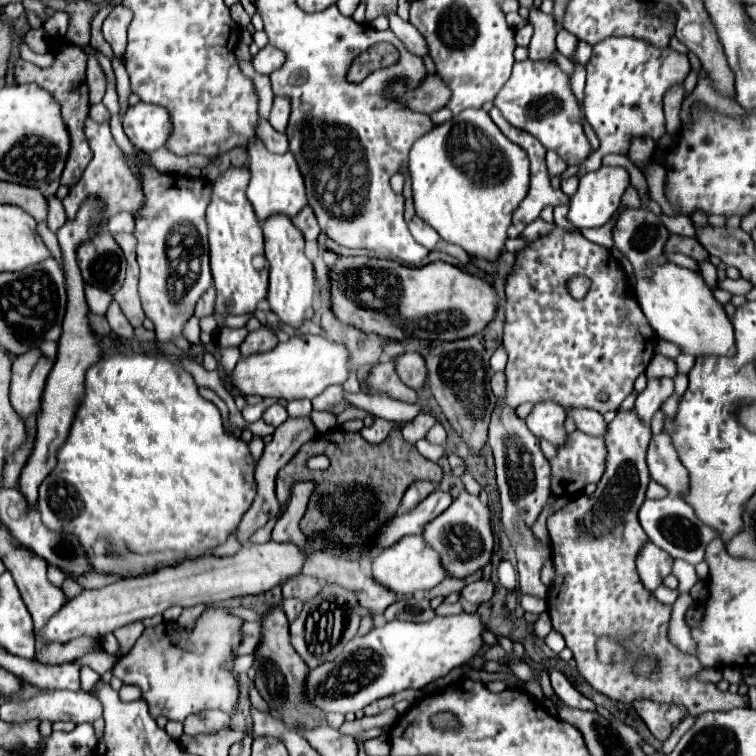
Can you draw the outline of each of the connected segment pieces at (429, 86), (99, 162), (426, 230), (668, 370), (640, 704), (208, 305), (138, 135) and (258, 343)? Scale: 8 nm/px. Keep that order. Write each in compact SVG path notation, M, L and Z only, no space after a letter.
M428 74L426 80L422 82L420 88L406 92L406 88L402 84L394 84L394 98L402 100L408 108L414 108L416 112L426 112L432 114L440 108L444 108L452 96L450 88L446 88L446 84L442 82L442 78L438 74Z
M88 118L84 132L86 132L88 144L90 144L90 148L92 148L92 152L94 152L94 158L92 158L90 166L84 170L80 182L78 182L78 184L68 192L68 196L62 200L68 218L72 218L72 216L78 212L82 200L84 200L86 196L90 196L90 194L96 194L96 196L100 196L100 198L106 200L106 208L108 208L108 210L106 210L106 218L110 218L112 214L118 214L118 212L122 212L122 210L128 210L130 214L136 214L136 210L142 206L144 194L142 194L142 188L140 188L136 176L134 176L134 174L130 172L130 168L126 166L124 154L122 154L122 150L118 148L118 144L114 142L114 138L112 138L112 134L110 134L110 126L108 126L108 124L98 124L98 122L94 122L94 120Z
M414 216L414 218L408 222L408 228L410 228L410 232L412 232L412 236L414 236L414 240L416 240L418 244L422 244L422 246L428 248L428 250L434 250L434 248L436 248L440 236L438 236L438 232L436 232L430 224L426 224L420 216Z
M654 354L646 372L648 372L648 378L660 378L660 376L670 376L670 374L676 376L676 364L662 354Z
M634 700L632 702L634 710L638 712L638 716L644 720L644 724L648 726L648 730L658 738L658 740L666 740L672 732L672 724L666 720L666 710L668 710L668 704L658 704L658 702L652 702L652 700Z
M210 286L210 288L202 294L202 298L198 300L194 314L196 314L198 318L212 314L212 312L214 312L214 298L216 298L216 292L214 292L214 286Z
M142 100L128 108L122 122L130 142L148 154L162 148L170 136L170 116L166 108Z
M262 326L262 328L258 328L246 336L246 340L240 344L240 352L242 352L242 356L254 354L254 352L268 352L276 344L278 344L276 334L270 328Z

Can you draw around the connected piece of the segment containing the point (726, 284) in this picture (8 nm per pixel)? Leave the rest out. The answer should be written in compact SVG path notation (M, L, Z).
M726 278L726 280L722 280L722 282L720 282L720 288L728 290L730 294L746 296L754 286L752 286L748 280L744 280L744 278L738 278L738 280L730 280L730 278Z

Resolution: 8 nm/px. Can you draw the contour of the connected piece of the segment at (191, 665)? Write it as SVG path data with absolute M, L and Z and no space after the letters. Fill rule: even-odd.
M218 606L204 610L192 630L176 622L146 628L132 650L118 660L114 676L142 690L142 700L146 700L152 718L164 716L174 722L184 722L190 714L202 710L222 710L232 716L240 690L238 676L226 664L234 660L234 648L242 642L242 624L242 618Z

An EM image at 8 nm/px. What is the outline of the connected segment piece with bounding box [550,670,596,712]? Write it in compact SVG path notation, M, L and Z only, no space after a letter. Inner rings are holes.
M558 670L550 672L550 680L552 680L554 692L560 696L560 700L562 700L566 706L578 708L578 710L586 710L586 712L596 712L596 704L594 704L592 700L588 700L586 696L582 696L582 694L568 682L568 678L566 678L562 672L558 672Z

